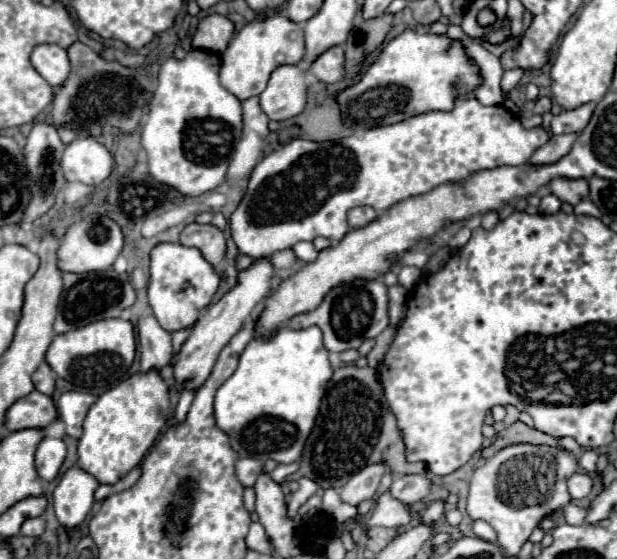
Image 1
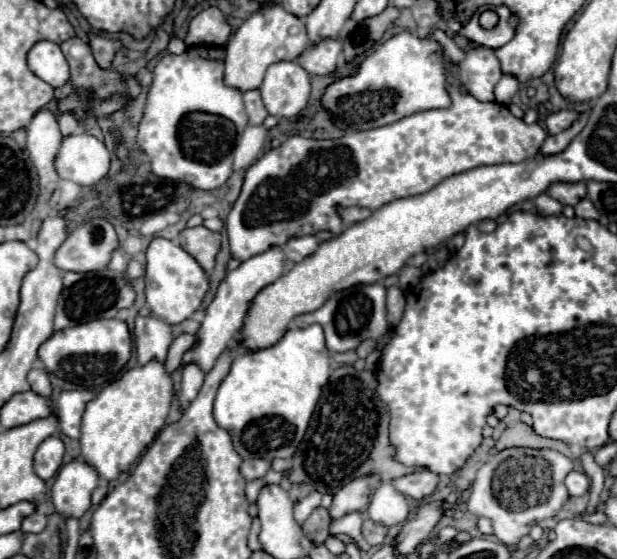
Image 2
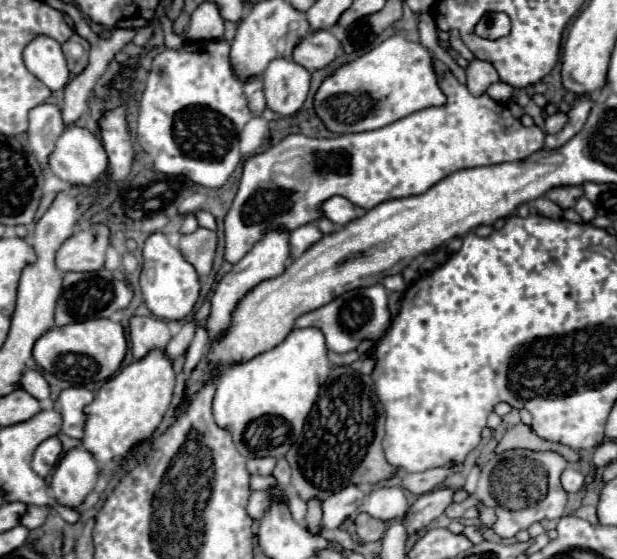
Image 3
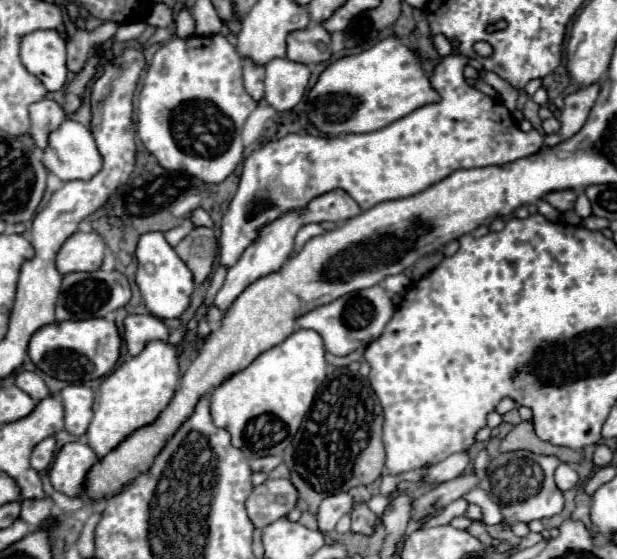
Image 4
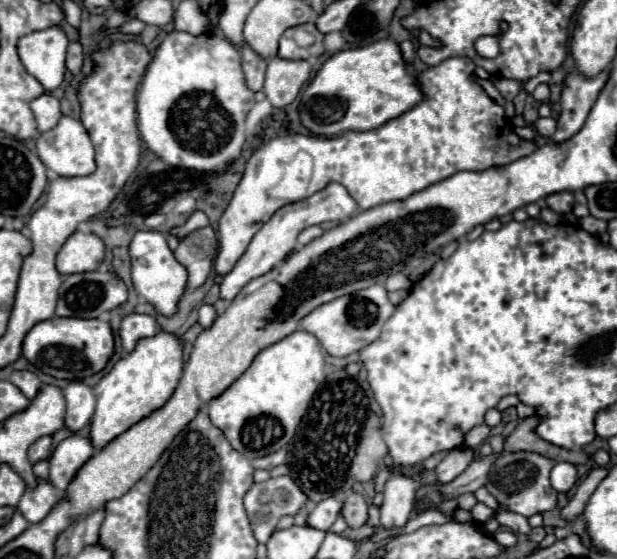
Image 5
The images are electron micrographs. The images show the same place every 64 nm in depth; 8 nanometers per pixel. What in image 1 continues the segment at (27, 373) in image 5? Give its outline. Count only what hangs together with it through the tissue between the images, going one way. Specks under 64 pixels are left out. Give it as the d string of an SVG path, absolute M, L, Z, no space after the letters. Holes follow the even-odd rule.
M42 362L38 366L38 370L32 374L32 382L34 382L34 386L36 386L38 392L52 396L54 386L56 386L56 374L52 372L52 368L46 362Z

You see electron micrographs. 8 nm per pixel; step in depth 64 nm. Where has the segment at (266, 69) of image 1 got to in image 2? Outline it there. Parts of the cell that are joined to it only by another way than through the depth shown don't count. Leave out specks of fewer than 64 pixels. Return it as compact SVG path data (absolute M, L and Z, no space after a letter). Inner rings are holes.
M280 4L262 6L248 20L244 20L244 24L236 30L236 34L230 38L226 46L224 84L240 92L258 90L264 82L264 72L270 64L276 64L280 60L298 60L304 48L308 48L304 20L292 16Z

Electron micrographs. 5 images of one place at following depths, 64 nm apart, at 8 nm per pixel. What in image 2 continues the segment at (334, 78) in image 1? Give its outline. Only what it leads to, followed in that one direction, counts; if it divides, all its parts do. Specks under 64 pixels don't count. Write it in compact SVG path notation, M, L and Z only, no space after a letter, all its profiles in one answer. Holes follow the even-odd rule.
M326 38L316 46L308 46L306 54L302 54L300 66L312 76L328 76L336 70L338 56L342 54L342 42Z

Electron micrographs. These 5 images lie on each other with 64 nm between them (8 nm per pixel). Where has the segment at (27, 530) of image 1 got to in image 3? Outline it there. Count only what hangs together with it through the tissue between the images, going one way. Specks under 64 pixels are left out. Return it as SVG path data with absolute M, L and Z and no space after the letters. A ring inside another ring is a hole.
M28 506L26 514L22 516L22 524L28 528L28 530L36 530L40 528L44 522L46 522L46 516L48 516L48 510L46 508L40 508L40 506Z

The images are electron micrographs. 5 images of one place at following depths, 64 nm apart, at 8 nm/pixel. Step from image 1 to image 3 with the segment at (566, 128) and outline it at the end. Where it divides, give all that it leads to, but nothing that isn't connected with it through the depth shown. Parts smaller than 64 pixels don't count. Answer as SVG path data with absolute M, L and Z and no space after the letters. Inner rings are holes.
M556 112L556 114L546 118L546 132L548 134L556 134L556 132L560 132L566 126L566 122L568 122L568 114Z

